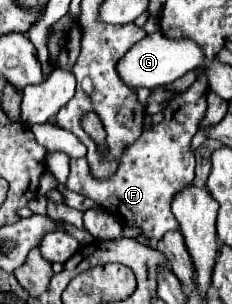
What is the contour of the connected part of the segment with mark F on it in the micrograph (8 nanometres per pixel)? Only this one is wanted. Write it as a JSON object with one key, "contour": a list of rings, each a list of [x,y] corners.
{"contour":[[[197,68],[197,80],[187,90],[175,94],[167,102],[167,106],[163,108],[163,122],[145,128],[143,134],[137,138],[137,142],[127,148],[123,156],[121,156],[119,168],[113,174],[111,180],[95,180],[95,178],[91,178],[91,172],[85,157],[71,159],[69,178],[65,182],[65,188],[91,198],[99,208],[105,208],[107,212],[115,214],[123,224],[135,224],[141,230],[141,234],[147,236],[153,244],[157,244],[167,232],[179,230],[177,220],[171,216],[169,202],[171,202],[171,196],[175,192],[179,192],[179,188],[187,186],[187,182],[193,180],[195,152],[191,150],[191,140],[193,140],[195,132],[199,130],[199,124],[201,124],[201,120],[205,118],[205,112],[207,112],[207,90],[209,90],[207,72],[203,72],[203,68]]]}

